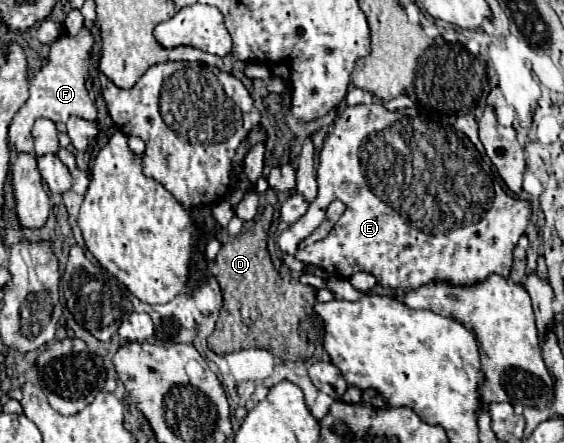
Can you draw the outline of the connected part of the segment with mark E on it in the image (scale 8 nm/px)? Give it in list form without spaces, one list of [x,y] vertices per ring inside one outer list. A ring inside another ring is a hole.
[[[359,104],[339,110],[335,128],[321,150],[317,184],[319,194],[309,210],[279,236],[277,244],[281,252],[305,264],[319,266],[337,278],[371,272],[383,288],[399,292],[411,292],[429,282],[471,286],[483,282],[491,274],[507,278],[511,270],[511,252],[531,218],[531,204],[503,190],[501,176],[467,136],[429,118],[407,116],[399,110],[391,112],[383,104]],[[333,200],[341,200],[347,206],[343,216],[325,240],[299,250],[301,240],[325,220],[325,210]]]

